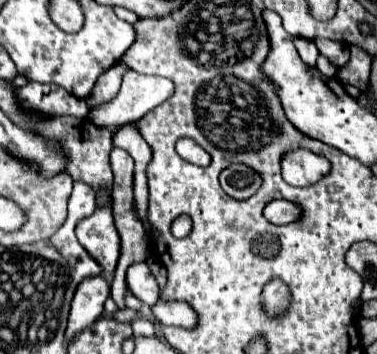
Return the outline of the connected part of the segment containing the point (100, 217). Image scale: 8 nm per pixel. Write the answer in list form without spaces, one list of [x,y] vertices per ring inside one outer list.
[[[95,209],[91,217],[77,223],[75,233],[85,251],[103,267],[103,275],[111,281],[119,261],[119,235],[113,225],[111,209]]]

